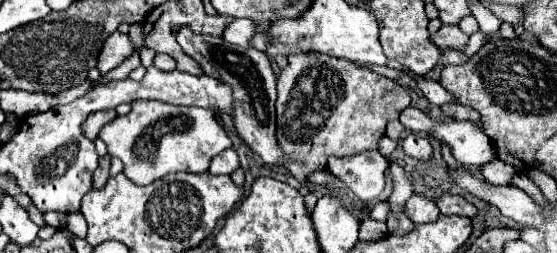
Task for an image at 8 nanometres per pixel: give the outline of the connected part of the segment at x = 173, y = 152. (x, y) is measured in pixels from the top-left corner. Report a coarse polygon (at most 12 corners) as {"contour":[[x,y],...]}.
{"contour":[[134,100],[102,126],[138,186],[232,146],[208,108]]}

